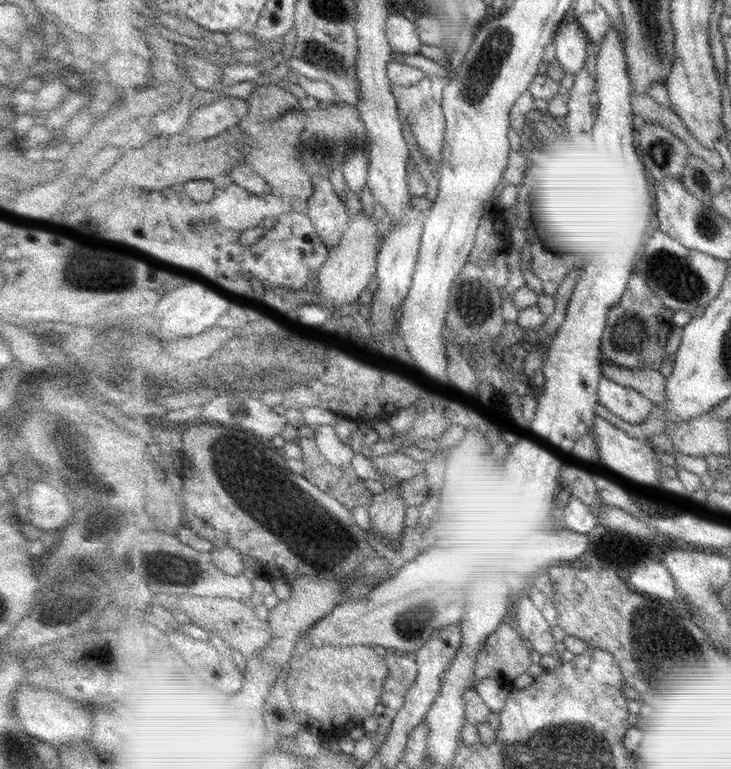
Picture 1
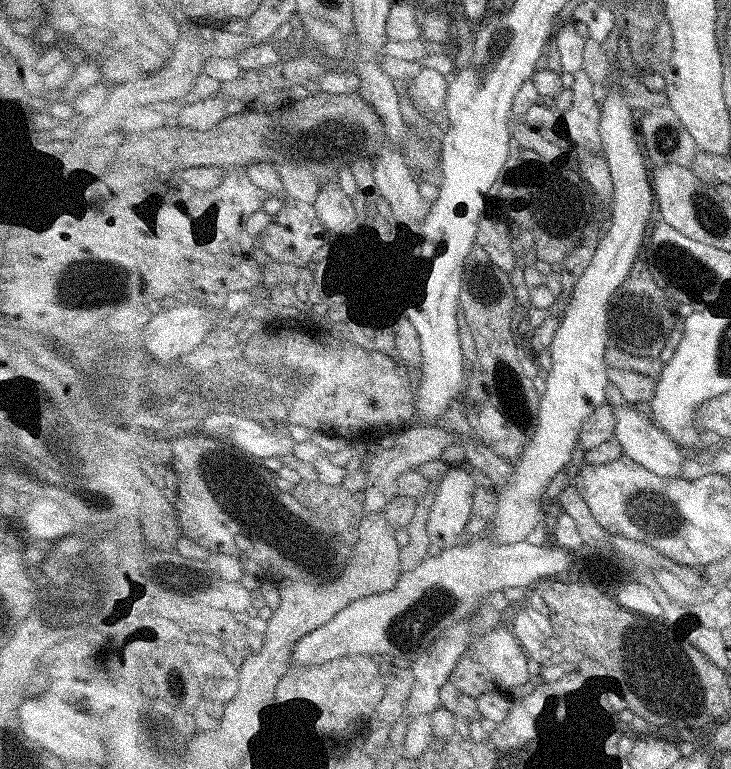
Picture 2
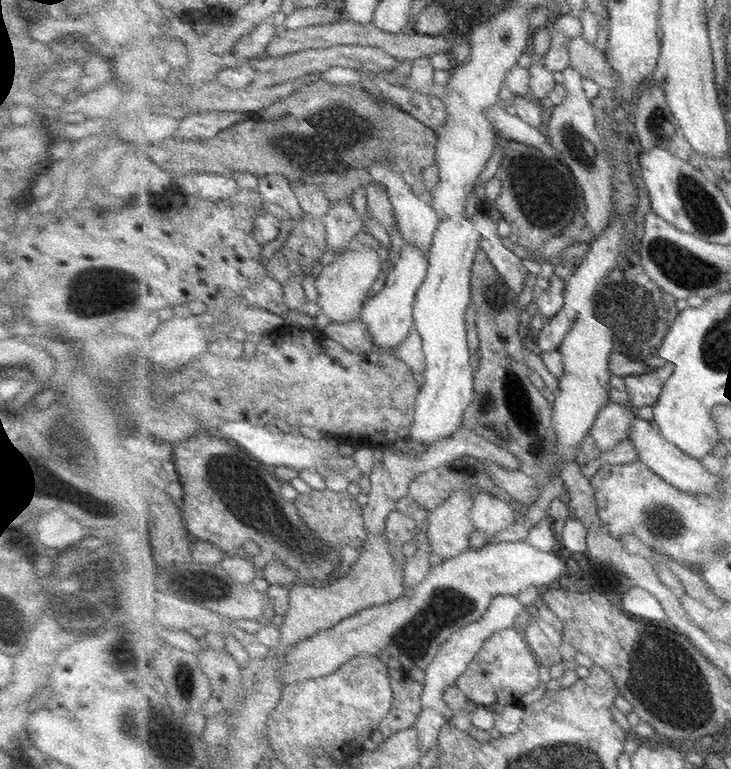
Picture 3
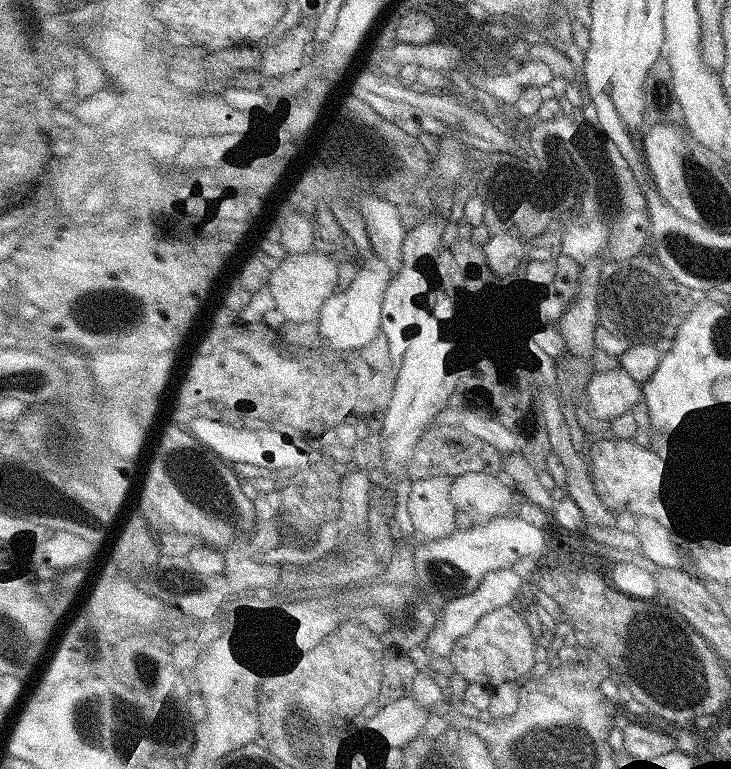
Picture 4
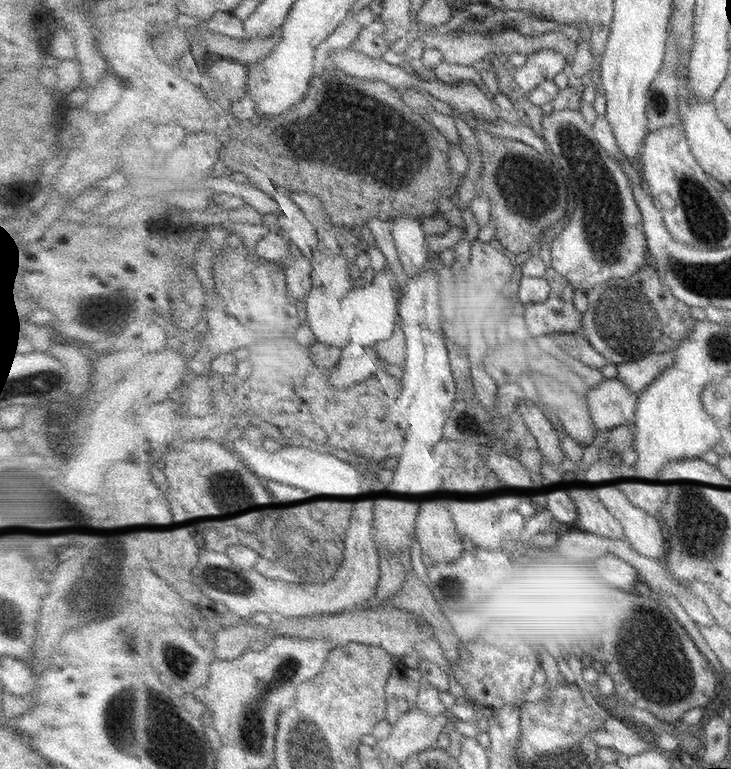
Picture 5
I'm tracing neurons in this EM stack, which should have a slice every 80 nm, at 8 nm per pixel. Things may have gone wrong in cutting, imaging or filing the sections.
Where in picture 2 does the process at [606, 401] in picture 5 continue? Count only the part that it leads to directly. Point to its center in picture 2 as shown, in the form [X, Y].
[600, 428]

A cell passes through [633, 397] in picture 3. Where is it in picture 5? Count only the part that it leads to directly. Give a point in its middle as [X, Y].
[639, 376]

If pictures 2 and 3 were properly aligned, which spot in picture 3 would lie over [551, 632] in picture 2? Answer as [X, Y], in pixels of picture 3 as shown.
[560, 638]

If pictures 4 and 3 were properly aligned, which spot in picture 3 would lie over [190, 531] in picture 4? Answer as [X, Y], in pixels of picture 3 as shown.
[229, 536]

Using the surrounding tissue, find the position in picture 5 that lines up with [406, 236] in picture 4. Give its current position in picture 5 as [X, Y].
[422, 227]

